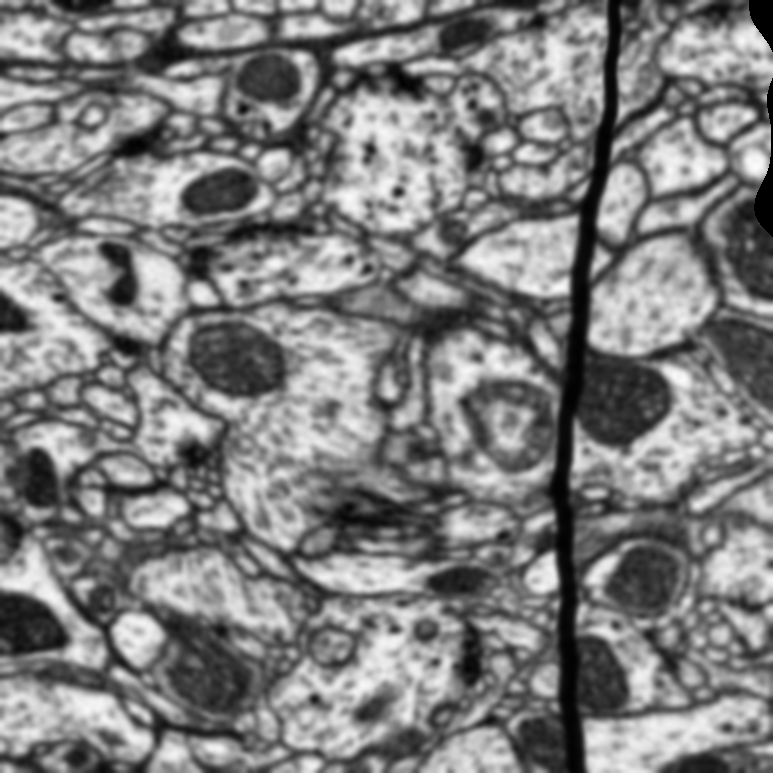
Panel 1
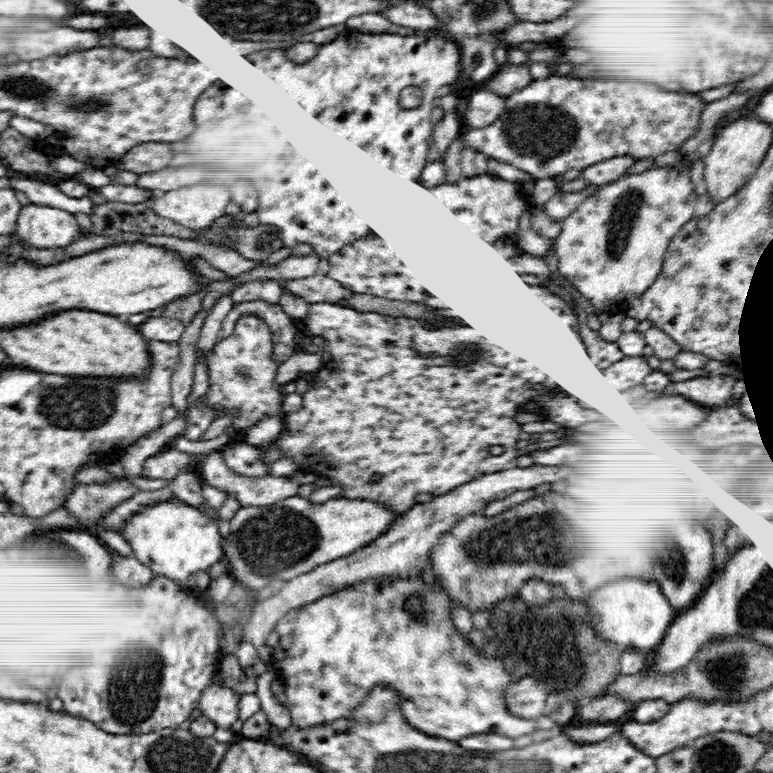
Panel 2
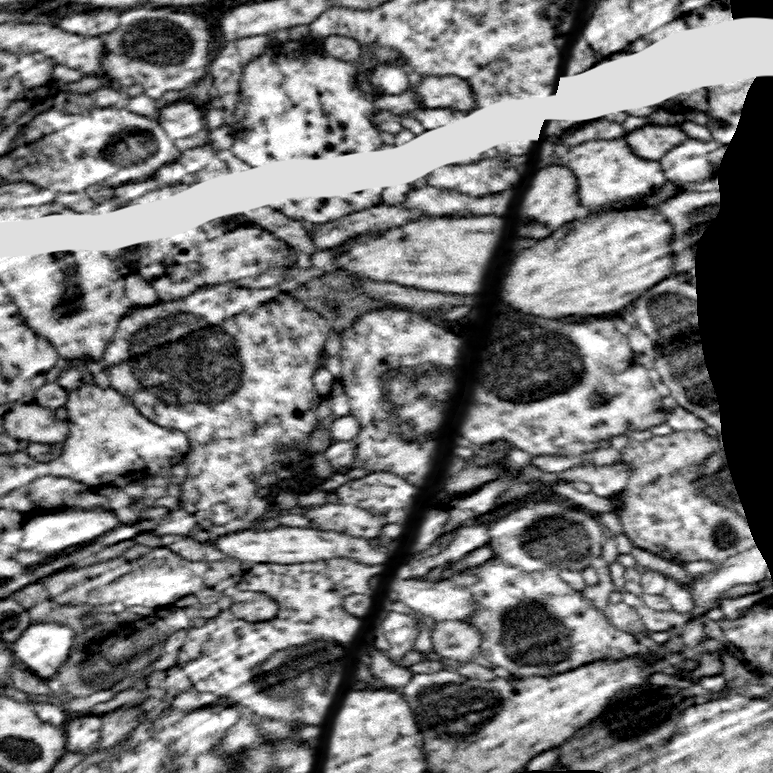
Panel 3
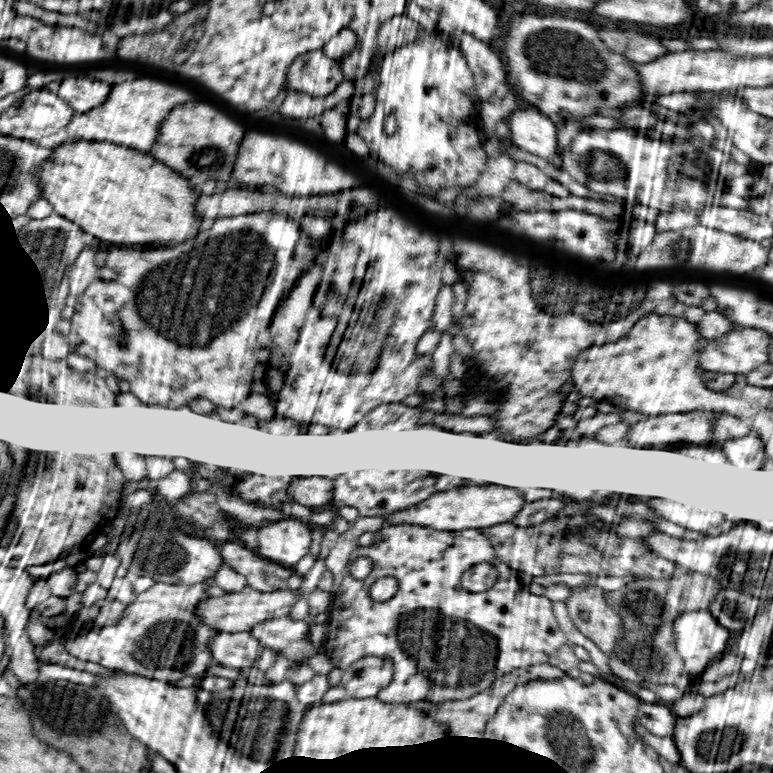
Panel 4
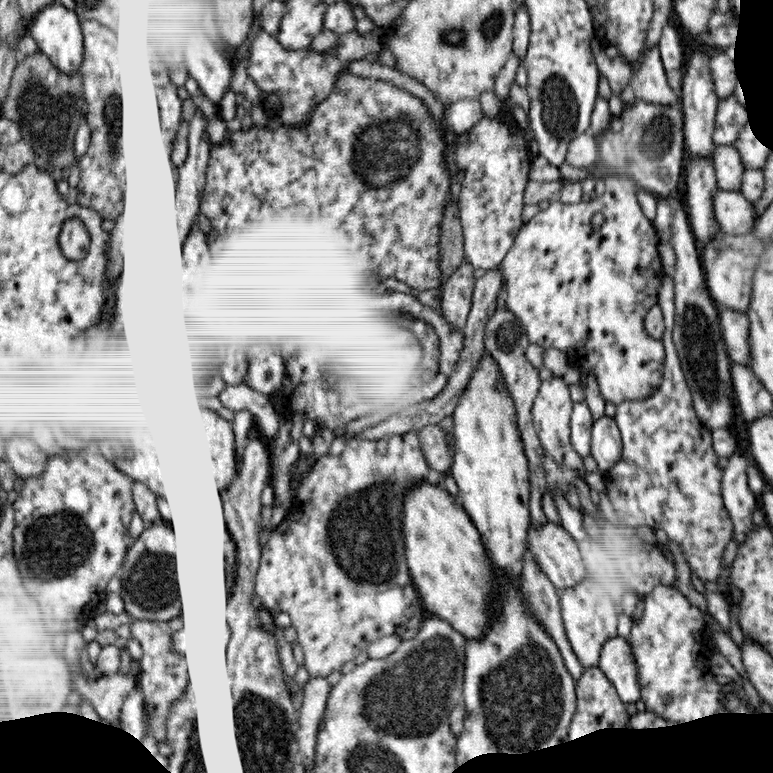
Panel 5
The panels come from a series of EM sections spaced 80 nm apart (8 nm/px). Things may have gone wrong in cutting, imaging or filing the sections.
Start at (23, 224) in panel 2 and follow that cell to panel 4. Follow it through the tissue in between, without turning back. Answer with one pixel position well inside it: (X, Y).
(201, 140)

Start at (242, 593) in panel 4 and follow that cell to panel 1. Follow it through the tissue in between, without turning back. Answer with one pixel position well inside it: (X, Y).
(517, 633)

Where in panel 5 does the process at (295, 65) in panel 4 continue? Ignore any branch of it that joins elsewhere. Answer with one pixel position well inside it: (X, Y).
(606, 448)

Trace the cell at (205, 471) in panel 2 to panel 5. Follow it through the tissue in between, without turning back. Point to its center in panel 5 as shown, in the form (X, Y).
(234, 369)

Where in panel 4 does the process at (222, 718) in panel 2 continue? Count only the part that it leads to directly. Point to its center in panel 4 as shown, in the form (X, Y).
(239, 651)

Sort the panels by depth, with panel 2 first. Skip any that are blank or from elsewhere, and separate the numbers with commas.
2, 5, 1, 3, 4

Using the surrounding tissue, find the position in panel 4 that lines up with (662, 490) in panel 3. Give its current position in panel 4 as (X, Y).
(66, 494)

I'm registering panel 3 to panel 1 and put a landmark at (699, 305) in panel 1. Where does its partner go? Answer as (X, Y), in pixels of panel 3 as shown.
(637, 280)

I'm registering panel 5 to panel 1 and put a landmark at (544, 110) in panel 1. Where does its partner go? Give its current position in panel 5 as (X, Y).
(619, 432)

